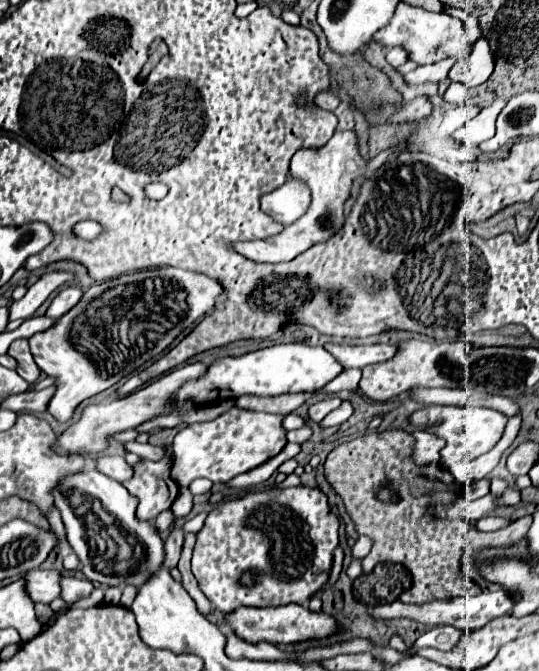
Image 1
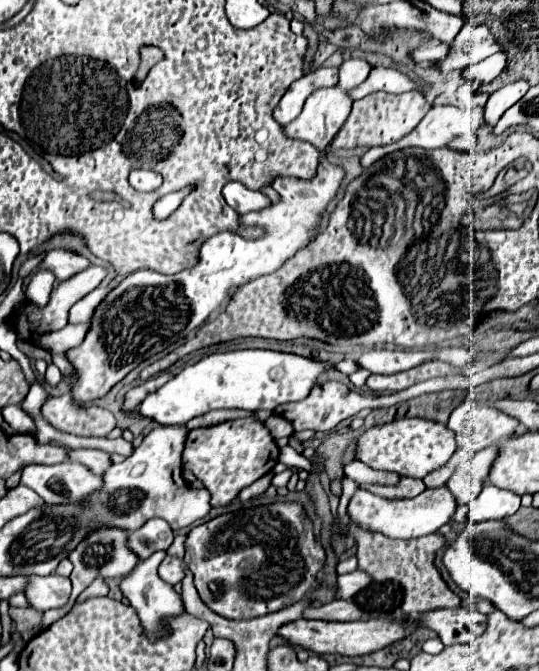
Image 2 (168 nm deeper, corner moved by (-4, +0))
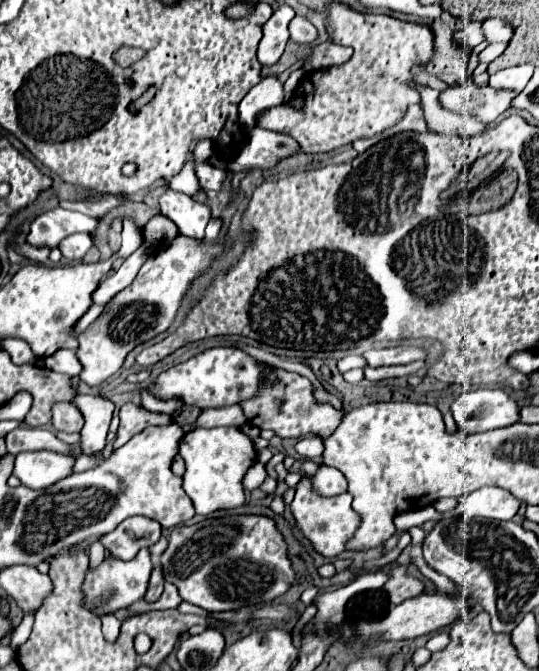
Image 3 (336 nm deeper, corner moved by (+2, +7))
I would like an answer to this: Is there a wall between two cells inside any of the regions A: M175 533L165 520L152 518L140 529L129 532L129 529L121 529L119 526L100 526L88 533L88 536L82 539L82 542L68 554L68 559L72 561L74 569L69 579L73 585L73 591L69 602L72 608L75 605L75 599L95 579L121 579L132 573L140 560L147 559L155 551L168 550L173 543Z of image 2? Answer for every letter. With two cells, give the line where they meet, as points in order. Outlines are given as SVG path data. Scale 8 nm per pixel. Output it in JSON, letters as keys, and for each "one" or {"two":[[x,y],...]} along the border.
{"A":{"two":[[129,532],[127,534],[127,544],[140,559]]}}

